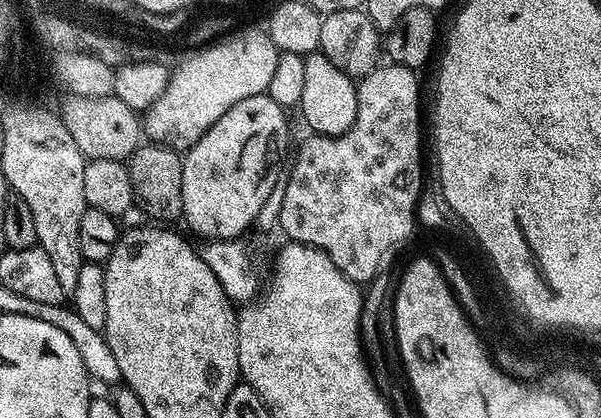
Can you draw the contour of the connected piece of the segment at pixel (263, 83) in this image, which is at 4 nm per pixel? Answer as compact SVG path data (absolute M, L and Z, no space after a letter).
M243 27L191 52L191 57L171 72L165 95L145 114L144 125L149 136L151 133L155 142L165 142L179 151L192 148L228 107L269 90L279 52L265 28Z

